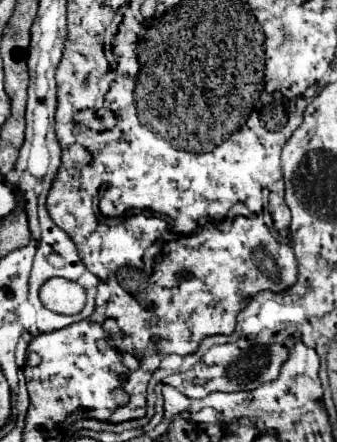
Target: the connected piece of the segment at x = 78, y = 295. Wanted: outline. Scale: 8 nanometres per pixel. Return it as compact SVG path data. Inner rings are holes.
M53 277L41 285L39 299L47 309L55 313L73 315L73 313L79 313L85 305L85 289L75 281Z

